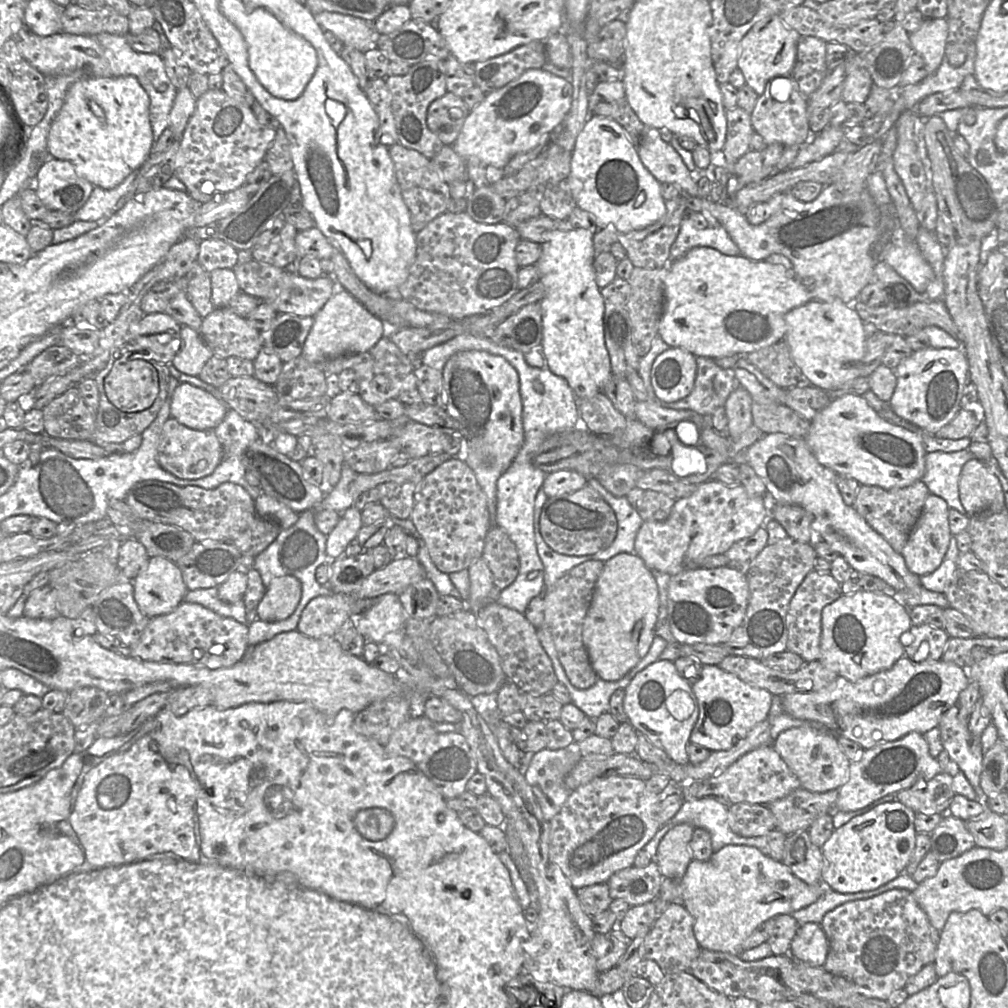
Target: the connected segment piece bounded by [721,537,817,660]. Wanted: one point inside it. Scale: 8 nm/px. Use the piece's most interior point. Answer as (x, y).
(778, 570)

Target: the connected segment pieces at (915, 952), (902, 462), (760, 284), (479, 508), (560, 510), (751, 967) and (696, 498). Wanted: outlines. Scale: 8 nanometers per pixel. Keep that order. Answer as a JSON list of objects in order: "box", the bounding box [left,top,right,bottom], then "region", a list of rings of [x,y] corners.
[{"box":[820,888,940,1000],"region":[[[900,888],[888,890],[871,898],[845,902],[826,913],[820,923],[820,926],[825,932],[829,944],[829,950],[823,968],[838,978],[838,984],[842,987],[842,989],[852,989],[856,993],[881,1000],[887,1000],[893,991],[903,989],[910,977],[917,974],[925,965],[934,963],[940,933],[931,925],[926,913],[919,906],[912,895],[912,892]]]},{"box":[804,394,926,488],"region":[[[845,394],[831,399],[810,421],[810,429],[804,440],[821,465],[837,475],[856,480],[860,485],[902,488],[921,480],[925,472],[926,452],[921,435],[882,419],[859,395]]]},{"box":[658,247,812,359],"region":[[[694,247],[690,249],[683,257],[670,262],[667,266],[664,284],[665,303],[663,314],[659,323],[658,335],[671,348],[679,347],[692,353],[694,356],[703,356],[711,359],[729,356],[732,354],[747,355],[750,352],[783,340],[786,332],[786,324],[784,320],[785,314],[793,308],[801,306],[812,300],[809,290],[796,278],[793,268],[787,269],[783,265],[771,264],[764,260],[753,261],[741,254],[738,256],[725,255],[711,247]]]},{"box":[410,456,491,574],"region":[[[461,456],[451,457],[422,479],[414,494],[414,507],[410,519],[424,540],[432,562],[446,574],[468,569],[482,556],[485,538],[491,528],[486,496],[474,472]]]},{"box":[539,485,617,555],"region":[[[589,485],[560,496],[547,497],[539,520],[540,534],[555,552],[570,555],[592,555],[607,549],[617,533],[617,519],[610,505]]]},{"box":[689,949,807,1004],"region":[[[701,949],[698,957],[692,963],[689,972],[709,988],[720,994],[729,998],[745,997],[755,1000],[759,1004],[779,1000],[792,1001],[800,994],[807,993],[803,990],[803,982],[797,978],[797,972],[789,953],[786,955],[770,955],[761,960],[747,962],[741,960],[738,955]]]},{"box":[634,479,770,576],"region":[[[710,479],[699,485],[689,496],[676,499],[669,517],[663,521],[644,521],[636,535],[634,553],[652,572],[670,576],[699,567],[703,559],[724,554],[735,542],[752,536],[770,517],[770,497],[750,496],[743,485],[730,486]]]}]

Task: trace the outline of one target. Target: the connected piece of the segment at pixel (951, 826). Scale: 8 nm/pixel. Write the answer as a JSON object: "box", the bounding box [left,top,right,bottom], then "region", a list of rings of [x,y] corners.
{"box":[930,813,976,863],"region":[[[948,813],[943,815],[939,824],[930,833],[930,838],[930,851],[940,863],[956,858],[976,846],[965,822]]]}

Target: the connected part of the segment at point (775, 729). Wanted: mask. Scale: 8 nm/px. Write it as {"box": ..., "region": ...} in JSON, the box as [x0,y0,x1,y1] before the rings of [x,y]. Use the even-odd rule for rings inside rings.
{"box":[768,696,841,742],"region":[[[782,696],[772,697],[768,720],[771,727],[770,732],[772,742],[776,740],[781,732],[794,727],[812,728],[820,733],[830,734],[836,739],[841,737],[841,735],[839,735],[837,732],[829,729],[827,726],[820,722],[797,719],[786,713],[782,705]]]}

